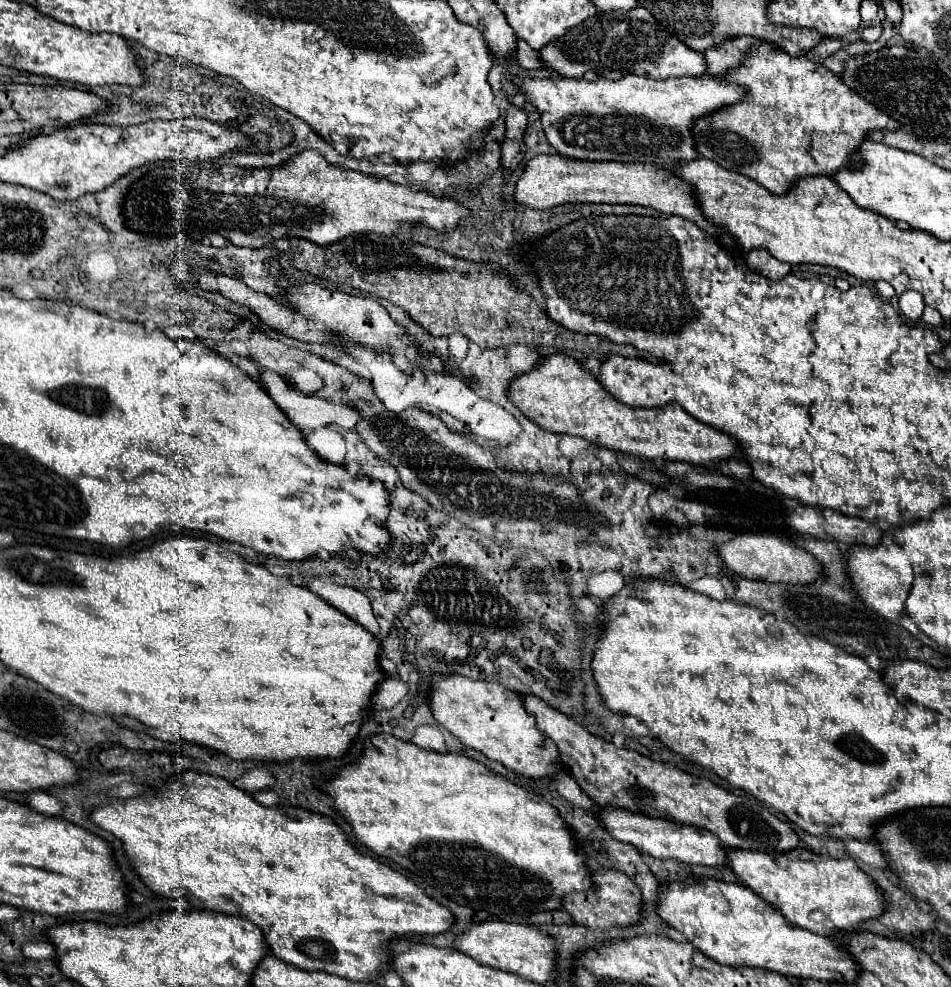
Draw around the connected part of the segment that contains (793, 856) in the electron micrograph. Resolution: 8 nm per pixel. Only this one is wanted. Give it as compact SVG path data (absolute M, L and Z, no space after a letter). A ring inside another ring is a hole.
M731 849L729 867L747 887L779 909L791 923L817 935L855 931L859 923L881 917L887 905L879 885L861 871L853 859L833 859L809 849L795 849L783 855Z

